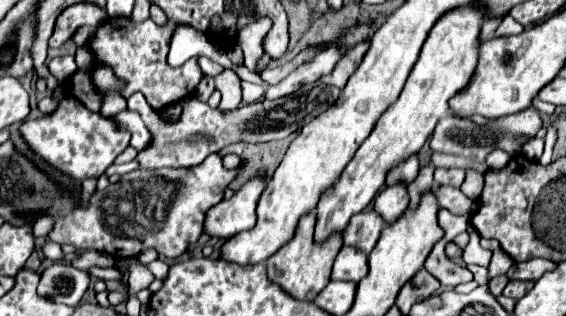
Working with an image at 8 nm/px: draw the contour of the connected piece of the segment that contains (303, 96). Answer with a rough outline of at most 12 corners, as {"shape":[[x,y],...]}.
{"shape":[[315,82],[233,112],[185,100],[165,124],[137,92],[155,136],[143,168],[193,168],[231,142],[283,140],[335,104]]}

